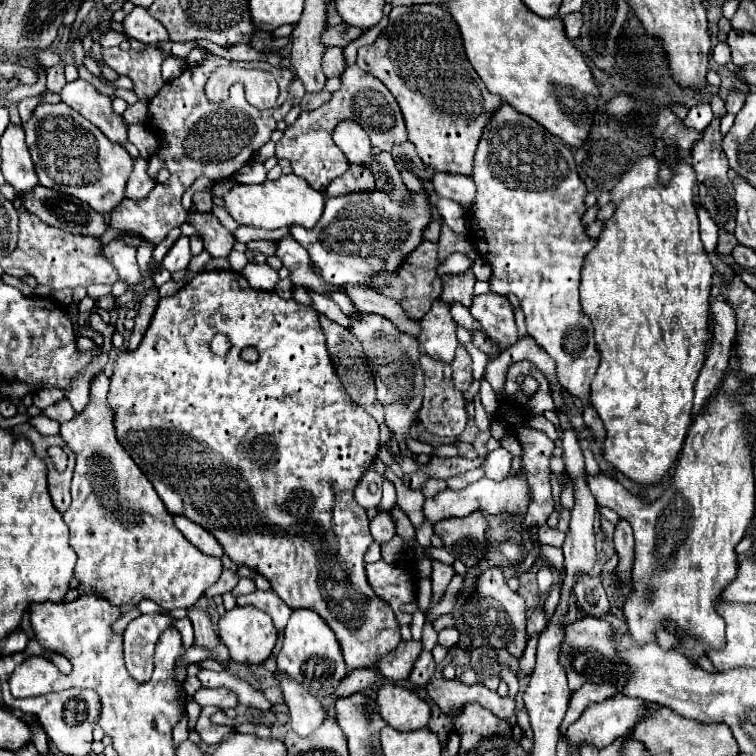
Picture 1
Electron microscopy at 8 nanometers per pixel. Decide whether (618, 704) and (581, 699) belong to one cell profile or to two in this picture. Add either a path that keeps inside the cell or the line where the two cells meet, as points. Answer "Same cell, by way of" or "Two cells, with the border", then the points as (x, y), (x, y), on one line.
Two cells, with the border (571, 725), (576, 723), (580, 716), (583, 716), (586, 708), (591, 707), (592, 704), (608, 700), (608, 698), (611, 698), (619, 691)

